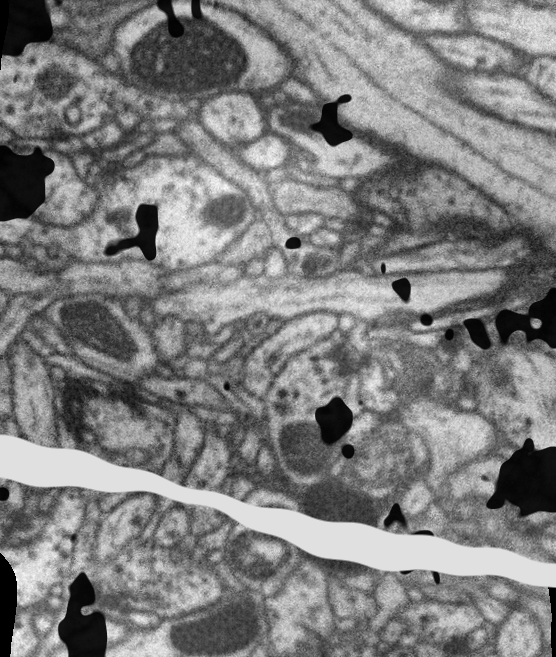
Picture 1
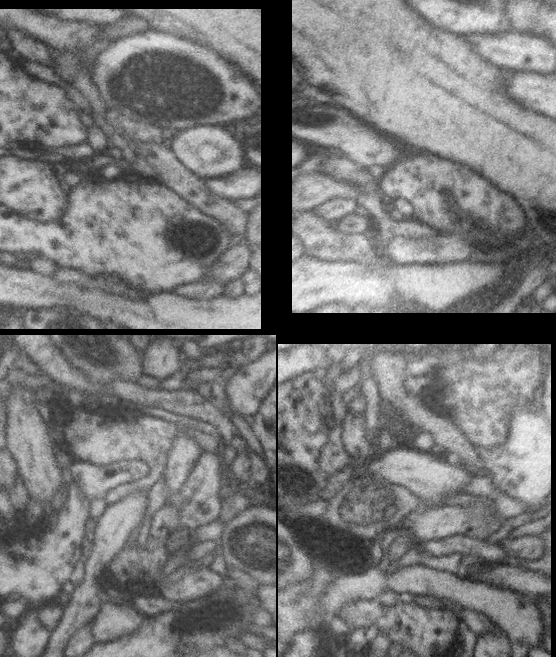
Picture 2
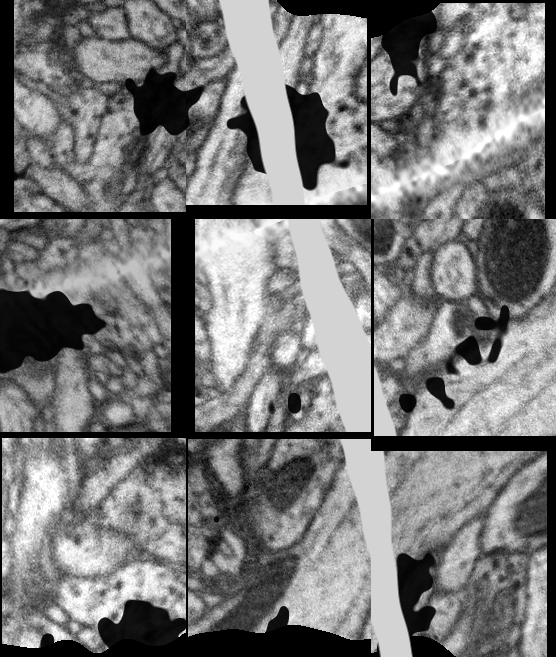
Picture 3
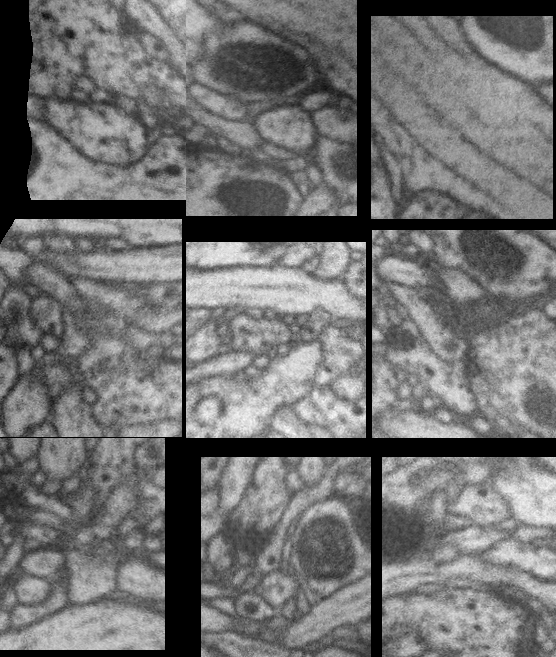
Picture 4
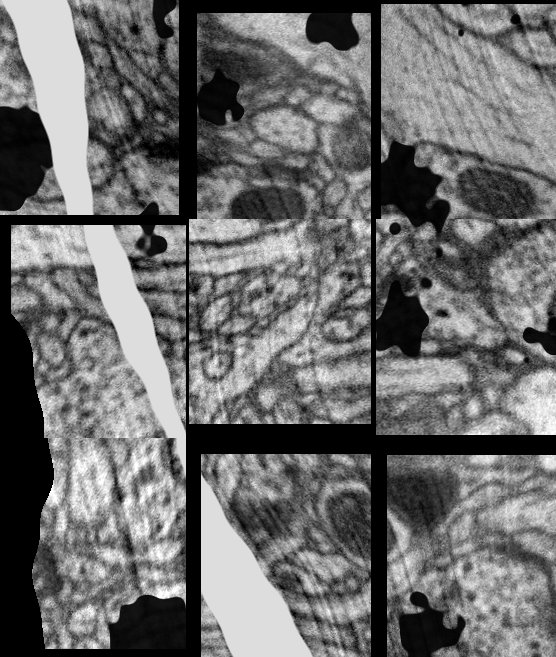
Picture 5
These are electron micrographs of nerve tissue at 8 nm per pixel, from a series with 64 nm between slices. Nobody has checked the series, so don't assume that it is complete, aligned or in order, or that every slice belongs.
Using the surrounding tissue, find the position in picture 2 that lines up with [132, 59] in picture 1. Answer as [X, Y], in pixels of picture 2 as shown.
[103, 86]

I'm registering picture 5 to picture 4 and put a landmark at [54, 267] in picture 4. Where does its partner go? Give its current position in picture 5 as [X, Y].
[54, 296]

